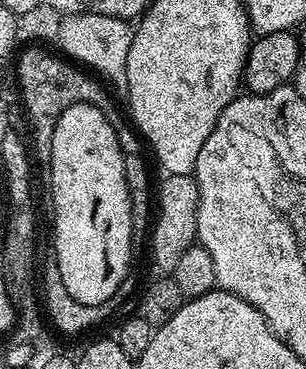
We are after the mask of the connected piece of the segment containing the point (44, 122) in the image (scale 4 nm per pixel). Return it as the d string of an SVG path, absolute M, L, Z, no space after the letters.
M26 46L16 56L18 84L22 87L22 104L26 107L27 114L30 115L31 126L34 127L33 147L36 152L50 152L52 130L56 126L60 114L64 114L64 110L68 110L68 106L91 104L99 108L108 118L112 130L116 130L116 138L122 147L122 155L126 157L126 185L130 191L130 216L134 220L135 233L141 234L142 231L145 233L152 224L152 184L150 188L150 172L146 169L146 160L144 157L138 156L141 154L142 148L144 152L144 144L139 133L132 127L131 121L124 115L123 109L121 112L114 105L113 98L97 84L98 80L89 71L83 70L77 63L71 62L61 55L53 56L52 53L45 52L42 48L45 47Z

